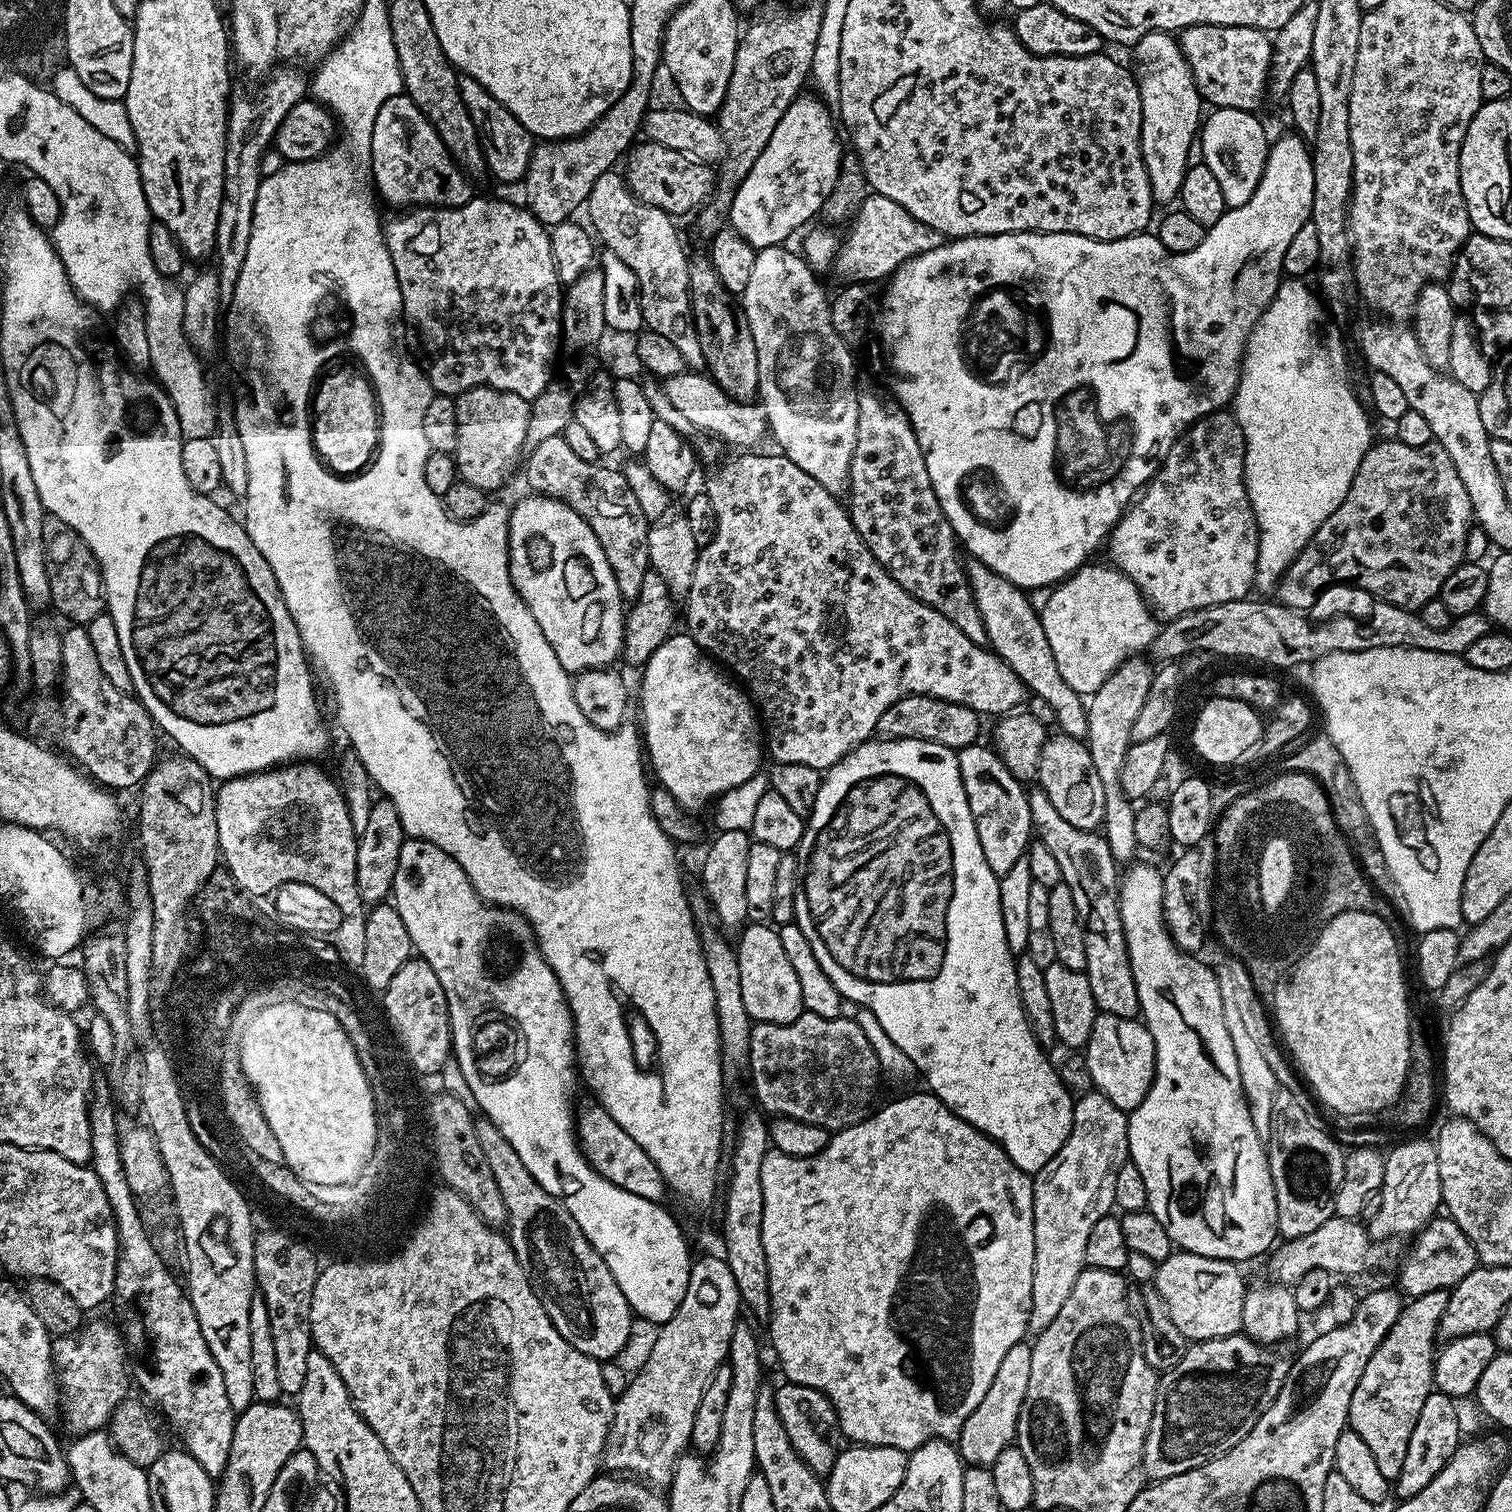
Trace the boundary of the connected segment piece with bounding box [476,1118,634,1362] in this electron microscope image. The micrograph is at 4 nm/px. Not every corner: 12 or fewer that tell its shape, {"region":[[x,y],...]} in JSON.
{"region":[[487,1118],[506,1235],[574,1350],[615,1361],[634,1313],[570,1210]]}

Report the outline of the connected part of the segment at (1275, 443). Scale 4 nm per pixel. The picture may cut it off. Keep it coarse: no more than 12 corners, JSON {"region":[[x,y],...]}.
{"region":[[1281,279],[1231,411],[1279,581],[1374,443],[1340,328]]}

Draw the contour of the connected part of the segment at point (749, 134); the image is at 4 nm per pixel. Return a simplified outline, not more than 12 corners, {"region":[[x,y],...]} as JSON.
{"region":[[768,4],[743,29],[718,113],[726,155],[699,209],[725,227],[738,186],[805,91],[823,8]]}

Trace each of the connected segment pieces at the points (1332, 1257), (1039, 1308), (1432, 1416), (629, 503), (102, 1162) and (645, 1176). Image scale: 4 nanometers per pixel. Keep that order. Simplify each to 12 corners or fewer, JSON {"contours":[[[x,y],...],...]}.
{"contours":[[[1333,1215],[1271,1253],[1291,1286],[1317,1268],[1340,1278],[1393,1267],[1399,1243]],[[1098,1091],[1035,1173],[1034,1294],[1046,1330],[1129,1163],[1128,1112]],[[1432,1391],[1394,1482],[1418,1494],[1462,1443],[1453,1397]],[[547,438],[522,476],[594,530],[625,601],[640,597],[650,522],[623,471]],[[92,1081],[90,1167],[116,1219],[116,1291],[152,1339],[143,1395],[219,1478],[238,1413],[122,1170]],[[599,1102],[574,1112],[588,1165],[663,1201],[664,1175]]]}

